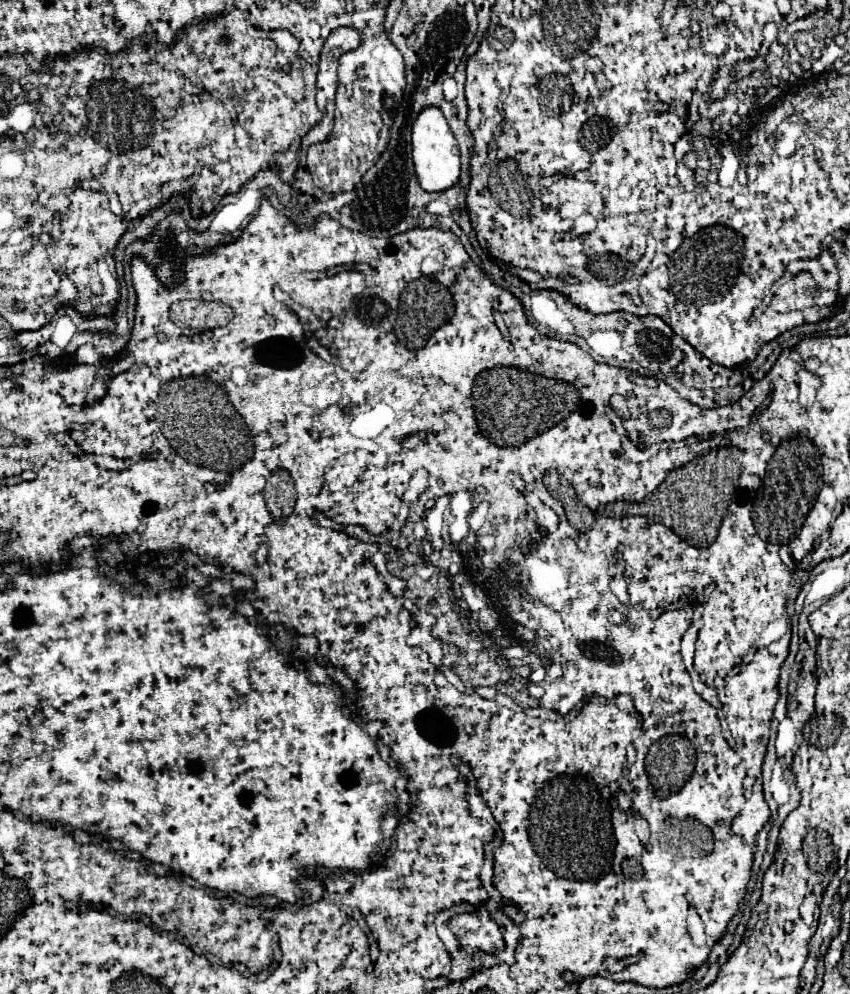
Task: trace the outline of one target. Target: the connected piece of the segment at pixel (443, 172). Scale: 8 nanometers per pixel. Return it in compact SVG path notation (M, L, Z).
M424 108L412 126L412 158L416 166L416 176L426 192L440 192L454 186L460 178L460 150L456 138L440 108Z

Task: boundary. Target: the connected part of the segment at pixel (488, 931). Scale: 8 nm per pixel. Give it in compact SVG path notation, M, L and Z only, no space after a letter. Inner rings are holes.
M478 910L474 912L482 926L476 932L468 932L464 928L458 928L456 922L450 922L450 930L458 936L460 946L464 950L464 954L476 958L476 950L484 950L484 952L498 952L504 950L505 942L503 939L503 928L500 928L496 922L492 922L492 918L486 914L486 910Z

